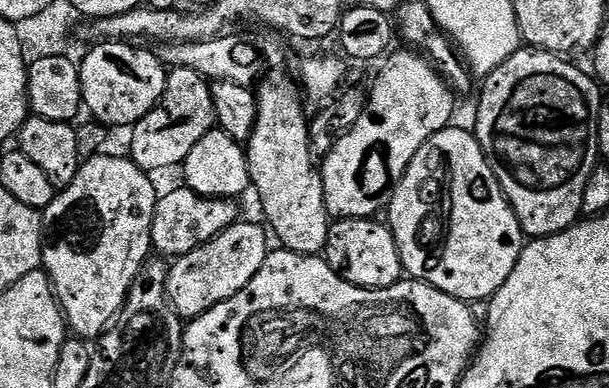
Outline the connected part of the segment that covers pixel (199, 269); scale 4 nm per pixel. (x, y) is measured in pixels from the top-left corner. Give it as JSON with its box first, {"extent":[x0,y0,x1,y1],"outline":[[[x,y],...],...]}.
{"extent":[169,220,271,319],"outline":[[[238,220],[237,224],[227,227],[227,231],[215,235],[215,239],[200,245],[187,255],[176,258],[170,264],[169,301],[178,317],[182,319],[198,317],[211,307],[231,299],[231,295],[243,291],[243,287],[251,283],[259,267],[263,267],[266,257],[271,252],[270,238],[264,228],[261,230],[259,226],[245,220]]]}

